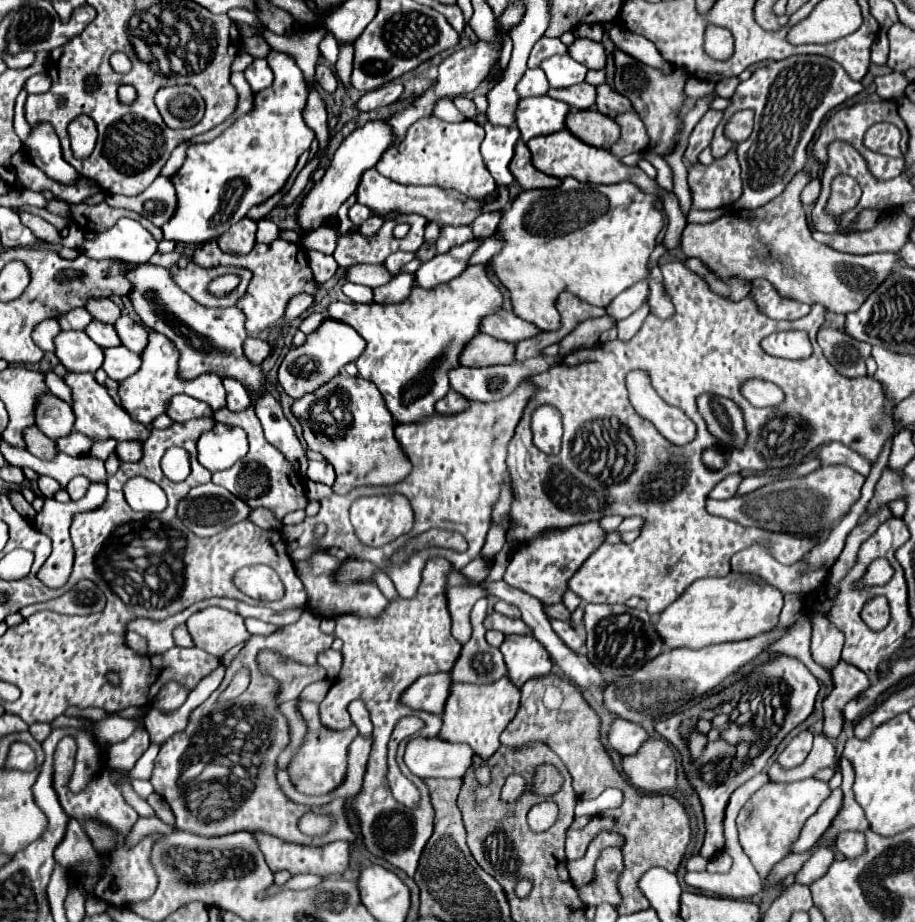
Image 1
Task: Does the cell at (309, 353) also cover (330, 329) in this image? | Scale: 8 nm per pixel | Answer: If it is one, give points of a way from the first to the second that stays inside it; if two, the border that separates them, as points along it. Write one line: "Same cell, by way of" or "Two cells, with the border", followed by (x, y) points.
Same cell, by way of (324, 345)

